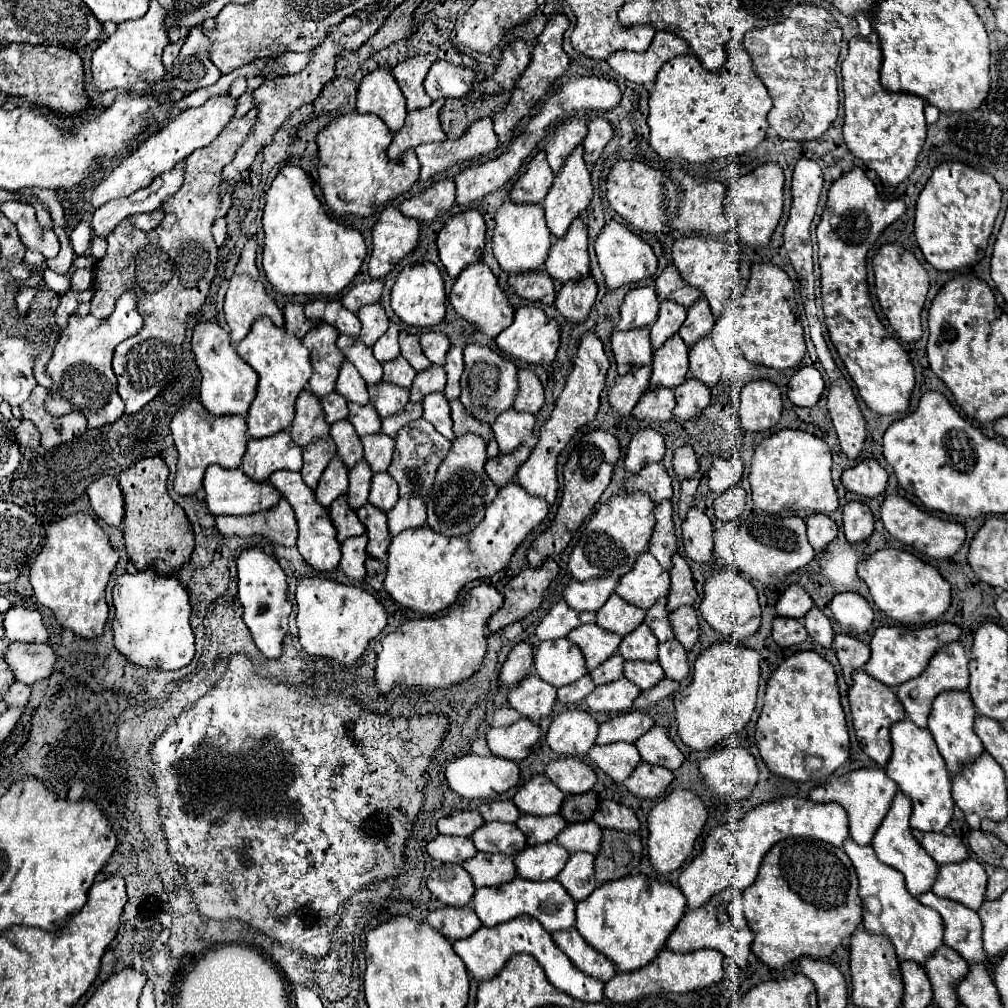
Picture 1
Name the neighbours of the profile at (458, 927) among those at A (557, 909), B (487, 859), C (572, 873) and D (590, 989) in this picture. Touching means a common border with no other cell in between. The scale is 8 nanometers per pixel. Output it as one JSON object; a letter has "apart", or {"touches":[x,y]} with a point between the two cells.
{"A":{"touches":[476,914]},"B":"apart","C":"apart","D":{"touches":[467,936]}}

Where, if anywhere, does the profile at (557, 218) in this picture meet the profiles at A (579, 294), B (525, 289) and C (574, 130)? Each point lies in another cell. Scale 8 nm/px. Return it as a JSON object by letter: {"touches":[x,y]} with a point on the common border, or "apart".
{"A":"apart","B":"apart","C":{"touches":[566,159]}}

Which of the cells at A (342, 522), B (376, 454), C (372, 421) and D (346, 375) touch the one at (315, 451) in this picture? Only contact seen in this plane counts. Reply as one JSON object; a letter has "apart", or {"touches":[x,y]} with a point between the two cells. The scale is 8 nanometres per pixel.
{"A":"apart","B":"apart","C":"apart","D":"apart"}

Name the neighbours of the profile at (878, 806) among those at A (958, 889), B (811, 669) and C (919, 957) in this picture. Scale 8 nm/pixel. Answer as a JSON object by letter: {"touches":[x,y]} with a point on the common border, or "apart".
{"A":"apart","B":{"touches":[826,779]},"C":{"touches":[858,844]}}

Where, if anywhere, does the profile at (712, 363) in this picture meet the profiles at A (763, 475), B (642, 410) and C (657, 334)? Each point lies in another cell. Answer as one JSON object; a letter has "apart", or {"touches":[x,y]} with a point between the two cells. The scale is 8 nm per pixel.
{"A":"apart","B":"apart","C":"apart"}

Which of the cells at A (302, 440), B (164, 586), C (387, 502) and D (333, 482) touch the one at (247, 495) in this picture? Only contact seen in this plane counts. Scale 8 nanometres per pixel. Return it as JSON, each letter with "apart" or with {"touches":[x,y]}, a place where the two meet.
{"A":"apart","B":"apart","C":"apart","D":"apart"}

